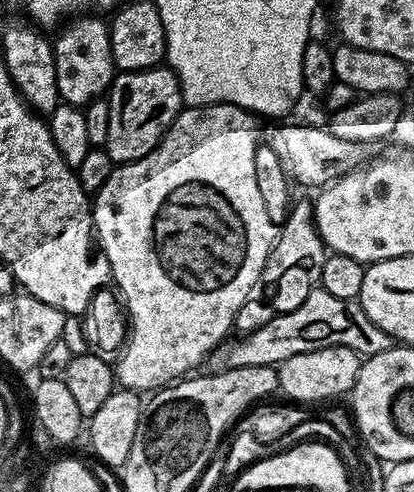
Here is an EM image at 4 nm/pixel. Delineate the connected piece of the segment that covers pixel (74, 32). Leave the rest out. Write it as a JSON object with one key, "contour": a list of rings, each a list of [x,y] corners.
{"contour":[[[72,18],[62,28],[64,31],[53,39],[60,100],[64,104],[80,109],[86,108],[87,104],[95,99],[104,98],[110,91],[111,83],[117,74],[117,68],[111,56],[111,29],[104,20],[102,23],[99,19],[102,18]]]}

